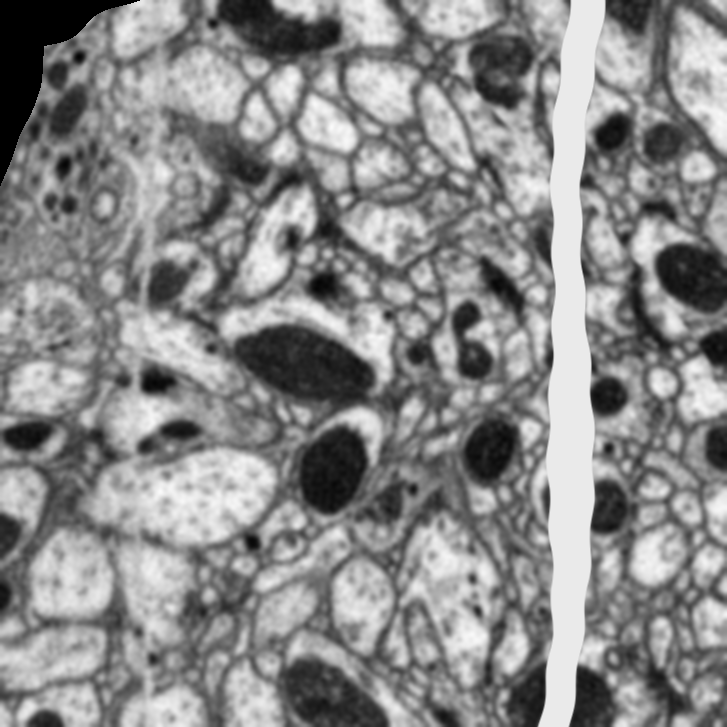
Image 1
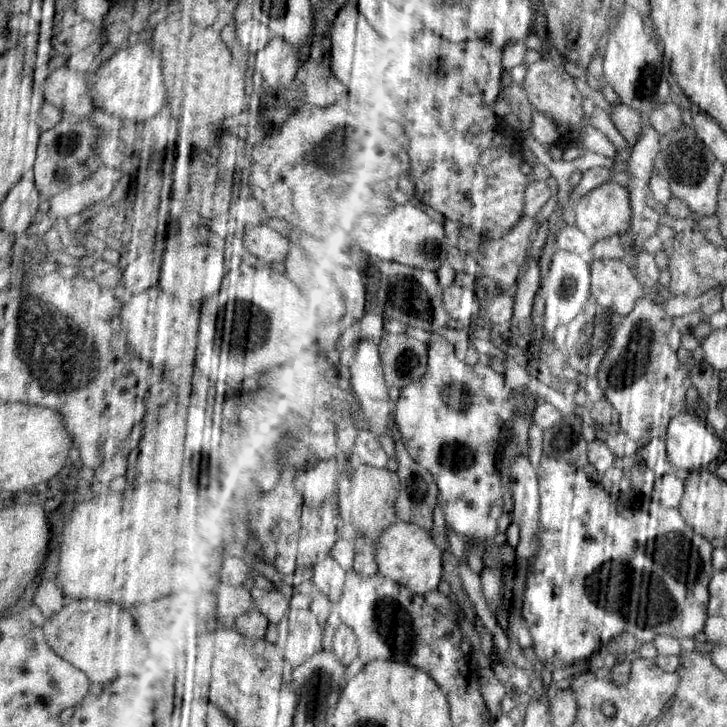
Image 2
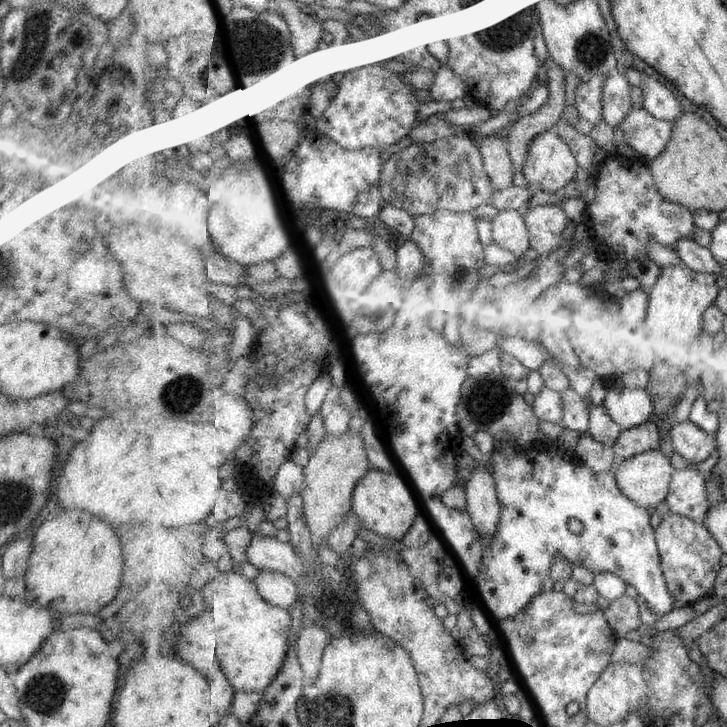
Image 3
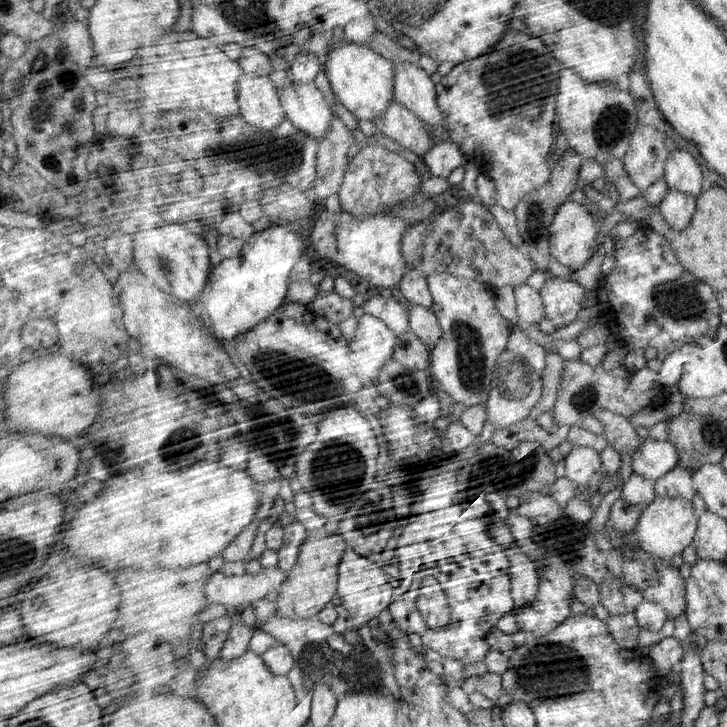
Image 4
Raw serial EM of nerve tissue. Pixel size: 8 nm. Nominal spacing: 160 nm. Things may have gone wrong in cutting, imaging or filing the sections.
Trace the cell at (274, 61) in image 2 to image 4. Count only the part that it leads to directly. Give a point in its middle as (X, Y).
(260, 101)

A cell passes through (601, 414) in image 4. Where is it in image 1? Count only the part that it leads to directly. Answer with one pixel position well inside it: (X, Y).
(664, 461)

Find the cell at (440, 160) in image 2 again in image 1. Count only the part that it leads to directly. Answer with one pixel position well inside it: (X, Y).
(377, 164)

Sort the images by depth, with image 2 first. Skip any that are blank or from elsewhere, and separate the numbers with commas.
2, 3, 4, 1

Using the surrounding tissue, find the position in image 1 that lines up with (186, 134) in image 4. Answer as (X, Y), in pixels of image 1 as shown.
(189, 138)

